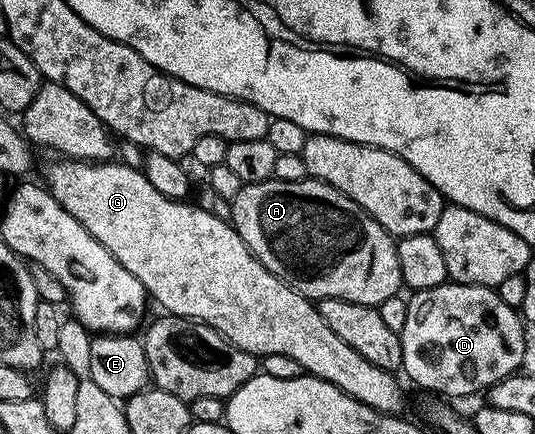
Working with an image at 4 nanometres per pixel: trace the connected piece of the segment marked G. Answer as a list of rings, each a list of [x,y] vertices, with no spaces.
[[[66,157],[56,158],[56,163],[51,163],[47,167],[47,180],[45,186],[51,192],[51,196],[65,208],[70,215],[77,217],[77,221],[81,221],[81,225],[85,225],[85,229],[97,241],[101,241],[101,245],[105,245],[105,249],[109,249],[109,253],[113,253],[113,257],[121,265],[125,265],[125,269],[129,269],[129,273],[133,273],[133,277],[137,277],[137,281],[141,281],[141,285],[146,289],[148,296],[152,300],[155,299],[163,306],[162,310],[169,315],[180,315],[186,319],[195,319],[198,323],[207,323],[213,329],[217,329],[217,333],[221,333],[232,343],[241,349],[245,349],[249,353],[260,357],[265,355],[284,355],[285,357],[293,357],[293,361],[297,361],[297,365],[303,367],[304,372],[309,375],[316,375],[319,379],[329,381],[333,385],[337,385],[337,389],[341,389],[347,395],[352,395],[357,401],[361,401],[365,405],[369,405],[375,411],[381,411],[384,415],[399,415],[403,407],[403,387],[395,380],[396,376],[389,371],[382,371],[377,365],[373,365],[369,361],[365,361],[365,357],[361,357],[353,349],[349,349],[349,345],[345,345],[345,341],[341,341],[341,337],[337,337],[337,333],[333,333],[333,329],[329,329],[329,325],[325,325],[325,321],[321,317],[318,306],[312,300],[300,295],[292,287],[288,287],[283,280],[277,278],[269,269],[265,269],[265,265],[261,265],[261,261],[257,261],[257,257],[245,245],[245,241],[240,237],[235,228],[231,226],[226,218],[223,219],[219,215],[214,215],[211,211],[206,211],[203,207],[194,207],[191,201],[180,201],[178,199],[170,199],[161,193],[157,193],[157,189],[153,189],[153,185],[149,185],[144,172],[137,166],[130,167],[127,163],[119,163],[120,161],[108,161],[105,163],[85,163],[81,159],[68,159]]]

